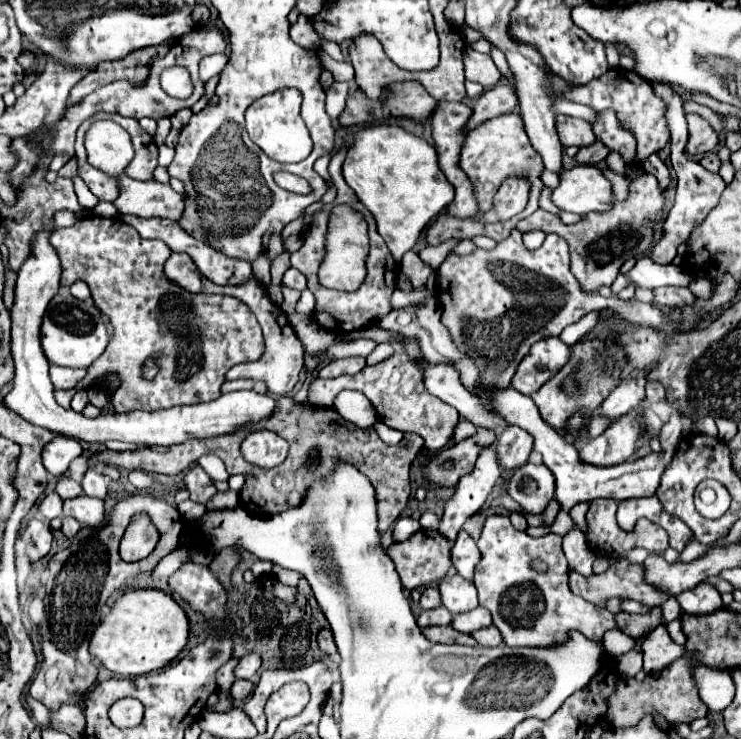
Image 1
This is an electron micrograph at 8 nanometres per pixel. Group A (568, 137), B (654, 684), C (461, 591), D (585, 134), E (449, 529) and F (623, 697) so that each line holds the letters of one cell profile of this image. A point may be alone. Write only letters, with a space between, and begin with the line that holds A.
A D
B F
C
E

